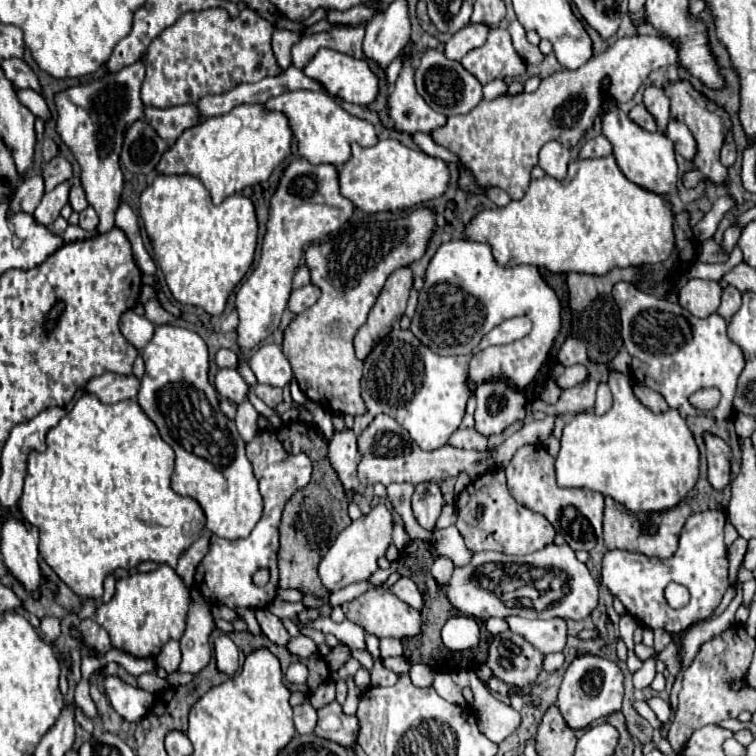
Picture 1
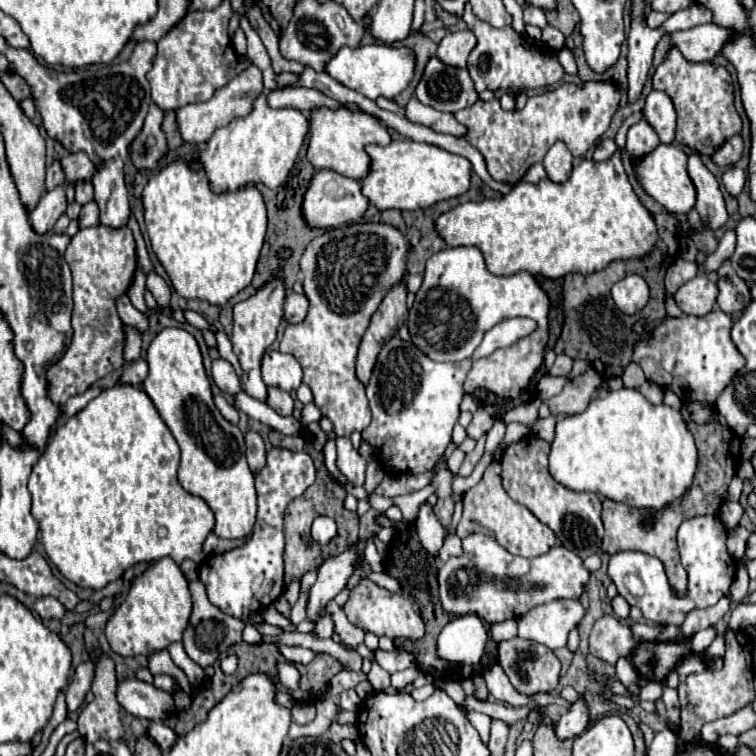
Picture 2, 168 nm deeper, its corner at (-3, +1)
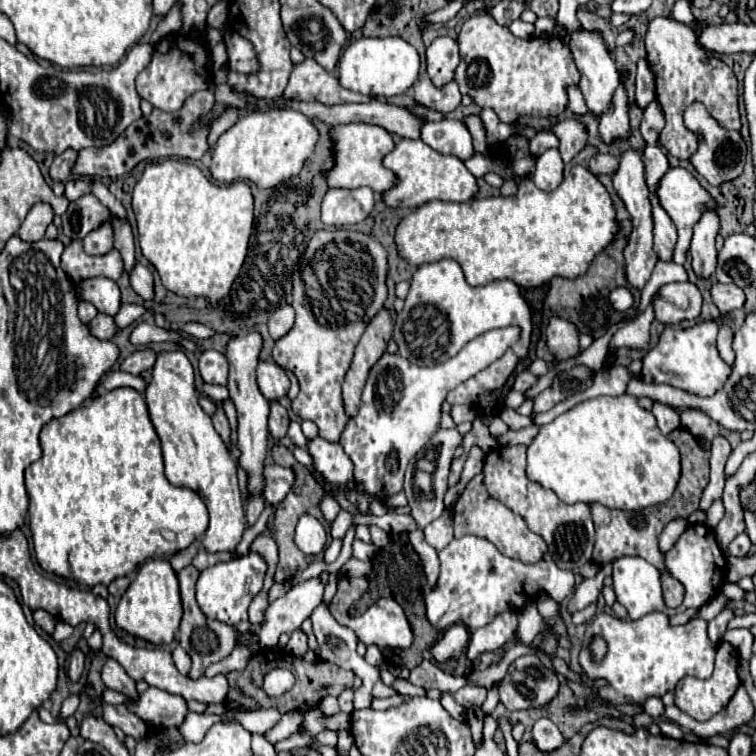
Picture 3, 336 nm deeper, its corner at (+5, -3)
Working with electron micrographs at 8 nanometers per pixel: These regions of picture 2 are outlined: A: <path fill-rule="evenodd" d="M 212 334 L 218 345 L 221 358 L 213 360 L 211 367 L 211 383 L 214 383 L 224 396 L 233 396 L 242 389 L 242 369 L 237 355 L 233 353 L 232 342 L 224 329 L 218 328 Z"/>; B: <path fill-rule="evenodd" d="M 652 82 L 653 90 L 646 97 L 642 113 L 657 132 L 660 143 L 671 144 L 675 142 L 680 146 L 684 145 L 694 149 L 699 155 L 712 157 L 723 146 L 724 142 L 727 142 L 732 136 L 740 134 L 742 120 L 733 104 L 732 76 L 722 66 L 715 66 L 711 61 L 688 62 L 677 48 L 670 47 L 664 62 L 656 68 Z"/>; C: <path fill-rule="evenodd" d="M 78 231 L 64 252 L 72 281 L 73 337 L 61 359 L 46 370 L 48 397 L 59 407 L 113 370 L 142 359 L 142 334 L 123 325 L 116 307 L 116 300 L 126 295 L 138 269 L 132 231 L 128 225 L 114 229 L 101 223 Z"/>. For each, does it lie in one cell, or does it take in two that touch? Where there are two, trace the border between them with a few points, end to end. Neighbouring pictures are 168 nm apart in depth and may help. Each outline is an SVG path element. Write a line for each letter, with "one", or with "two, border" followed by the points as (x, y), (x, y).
A: two, border (221, 357), (232, 366), (240, 378)
B: two, border (653, 89), (662, 91), (673, 104), (675, 112), (675, 141)
C: two, border (125, 327), (123, 359), (127, 363)

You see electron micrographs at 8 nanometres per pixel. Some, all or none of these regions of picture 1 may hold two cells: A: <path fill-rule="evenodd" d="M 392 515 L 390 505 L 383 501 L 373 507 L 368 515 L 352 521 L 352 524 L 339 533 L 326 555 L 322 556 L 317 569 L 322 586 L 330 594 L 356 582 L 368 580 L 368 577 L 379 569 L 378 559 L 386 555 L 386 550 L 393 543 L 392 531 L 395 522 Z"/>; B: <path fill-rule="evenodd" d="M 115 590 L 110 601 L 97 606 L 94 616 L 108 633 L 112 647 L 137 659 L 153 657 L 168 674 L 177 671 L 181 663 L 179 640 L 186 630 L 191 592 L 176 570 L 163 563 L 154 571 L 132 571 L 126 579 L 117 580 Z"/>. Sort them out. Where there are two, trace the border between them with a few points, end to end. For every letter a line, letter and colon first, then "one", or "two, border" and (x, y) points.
A: one
B: two, border (178, 642), (172, 639), (166, 642), (155, 657)

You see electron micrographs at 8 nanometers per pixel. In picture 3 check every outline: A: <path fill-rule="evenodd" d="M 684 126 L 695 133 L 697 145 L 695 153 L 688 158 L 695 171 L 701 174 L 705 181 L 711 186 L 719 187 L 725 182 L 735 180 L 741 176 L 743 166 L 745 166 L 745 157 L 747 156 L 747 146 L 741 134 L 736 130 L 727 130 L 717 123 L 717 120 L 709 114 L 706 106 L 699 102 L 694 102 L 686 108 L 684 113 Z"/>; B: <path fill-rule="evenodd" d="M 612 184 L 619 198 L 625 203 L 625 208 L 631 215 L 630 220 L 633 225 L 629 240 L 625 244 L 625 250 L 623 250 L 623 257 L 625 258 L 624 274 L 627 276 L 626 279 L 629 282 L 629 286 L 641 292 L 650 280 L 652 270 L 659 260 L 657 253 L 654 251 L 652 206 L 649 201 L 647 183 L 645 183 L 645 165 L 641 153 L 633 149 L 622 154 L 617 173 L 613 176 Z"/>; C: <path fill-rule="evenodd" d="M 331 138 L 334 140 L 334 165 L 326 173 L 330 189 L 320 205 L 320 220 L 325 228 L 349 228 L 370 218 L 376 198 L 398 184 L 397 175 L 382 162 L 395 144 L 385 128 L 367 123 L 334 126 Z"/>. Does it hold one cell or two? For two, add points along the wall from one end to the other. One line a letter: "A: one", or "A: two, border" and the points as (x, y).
A: one
B: one
C: two, border (330, 189), (333, 187), (353, 188), (367, 186), (378, 196)

